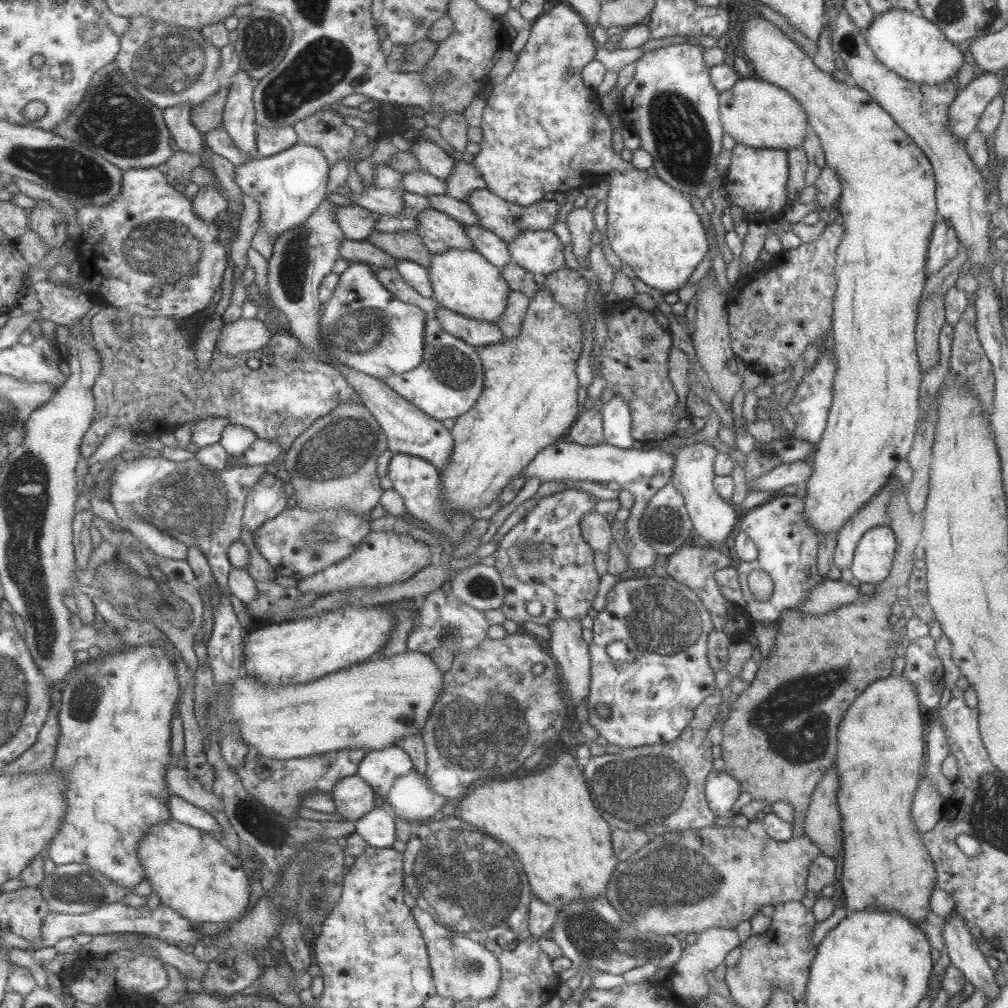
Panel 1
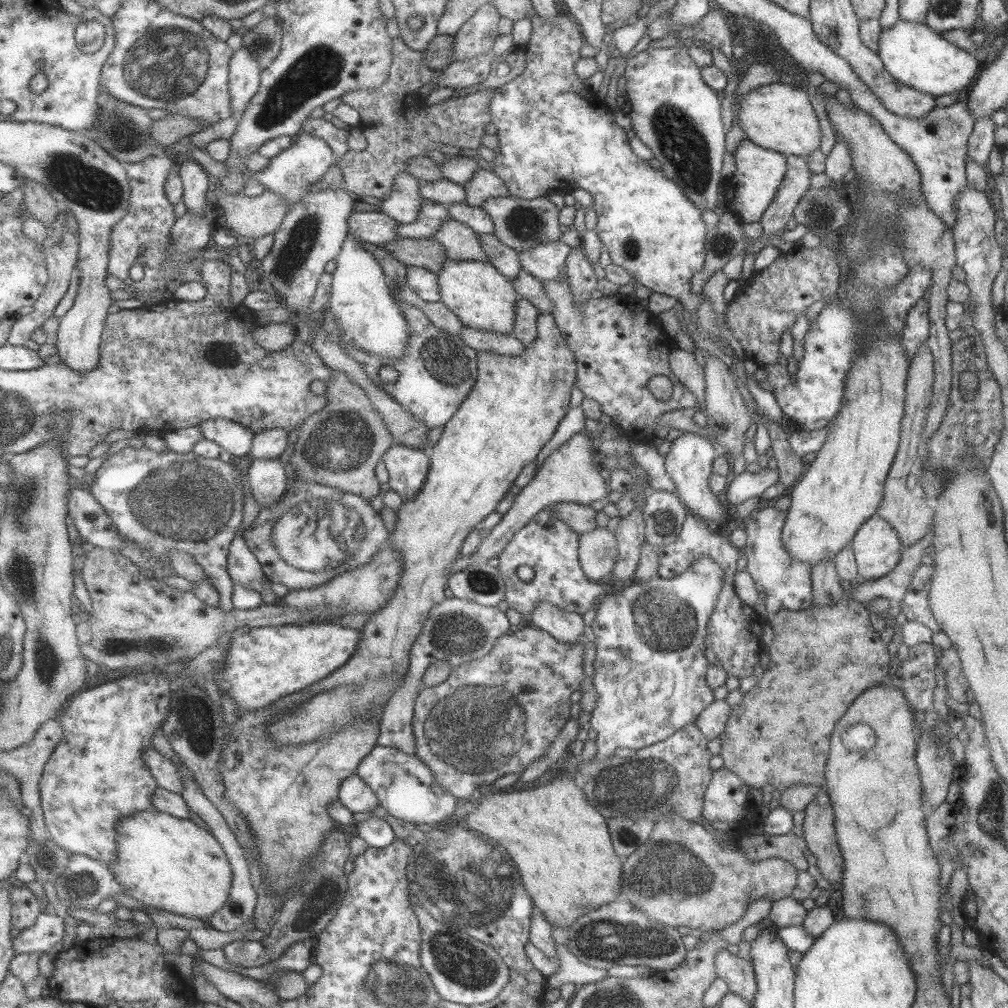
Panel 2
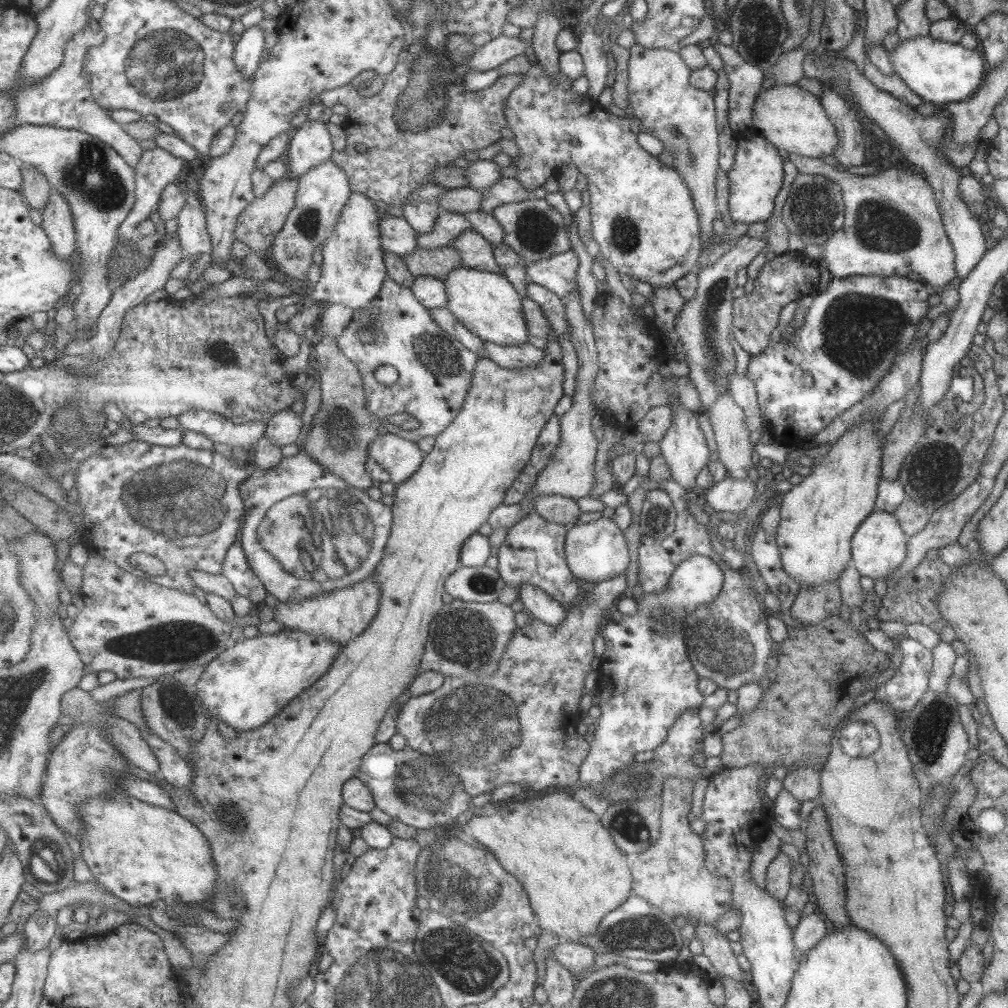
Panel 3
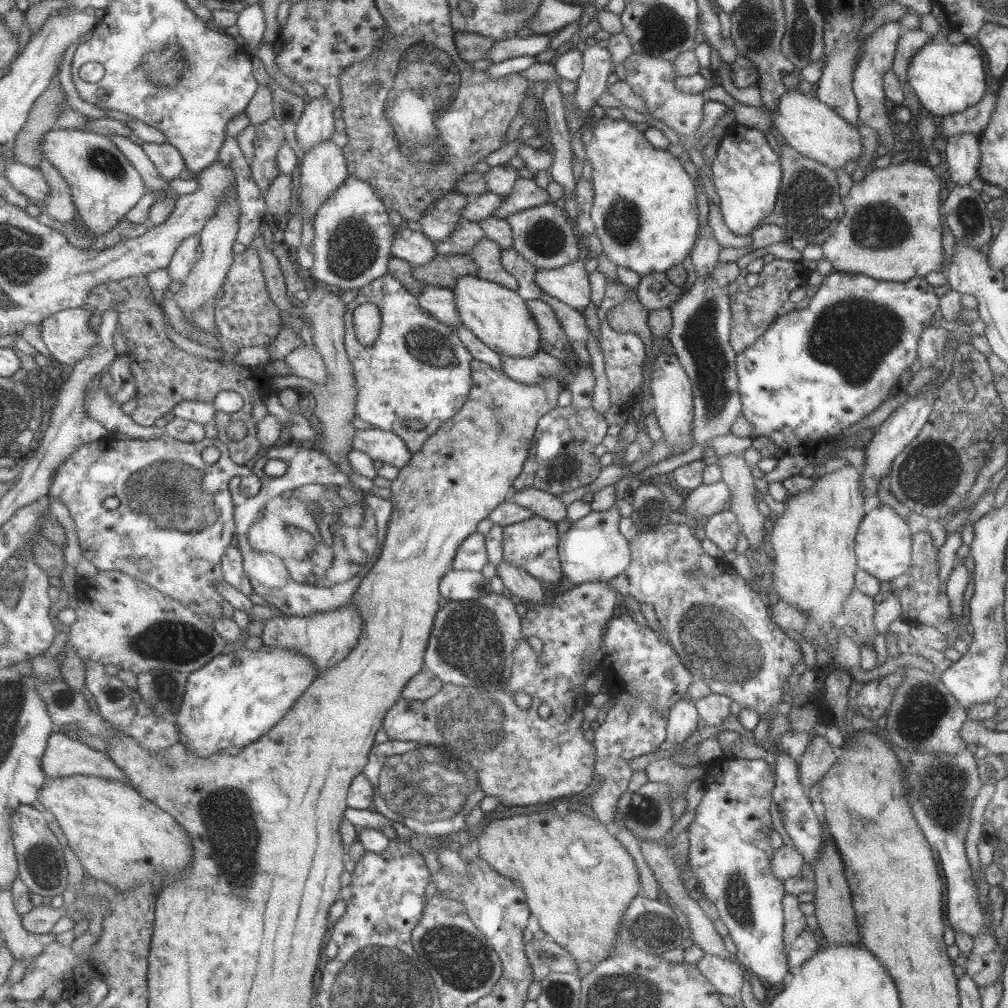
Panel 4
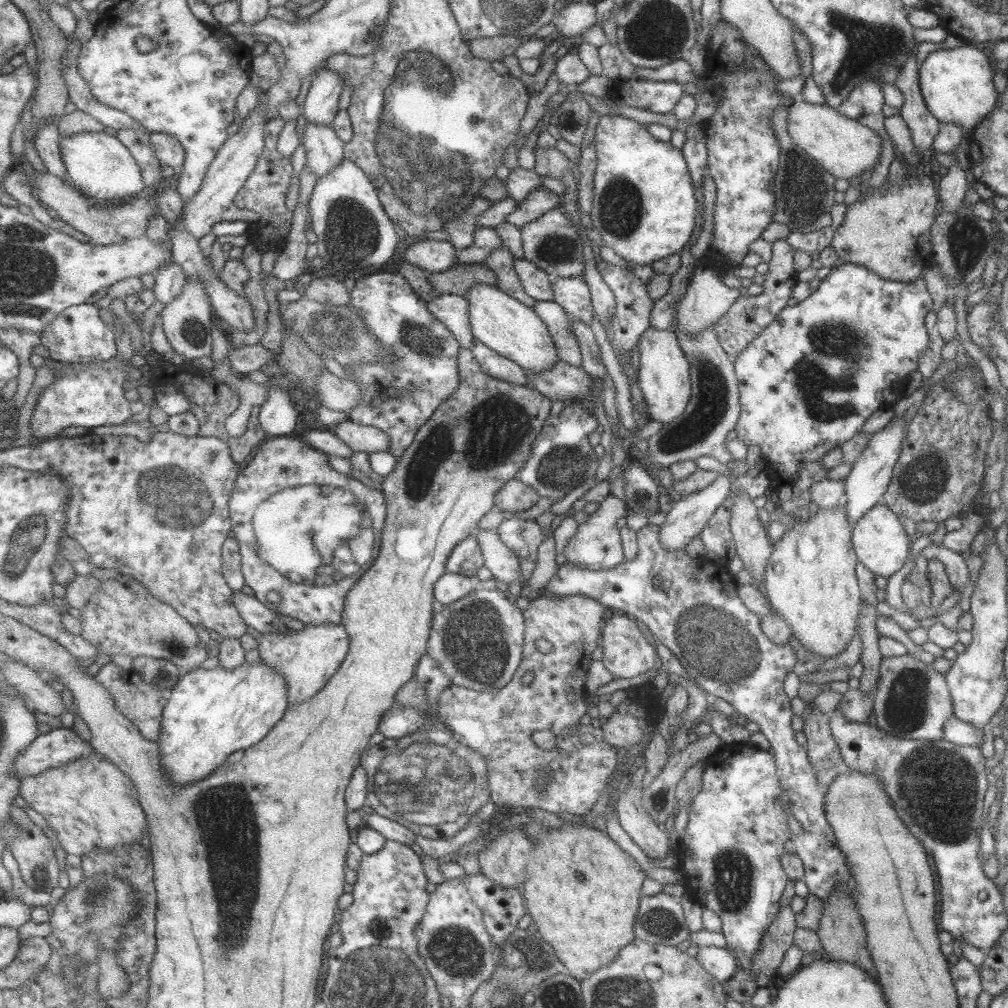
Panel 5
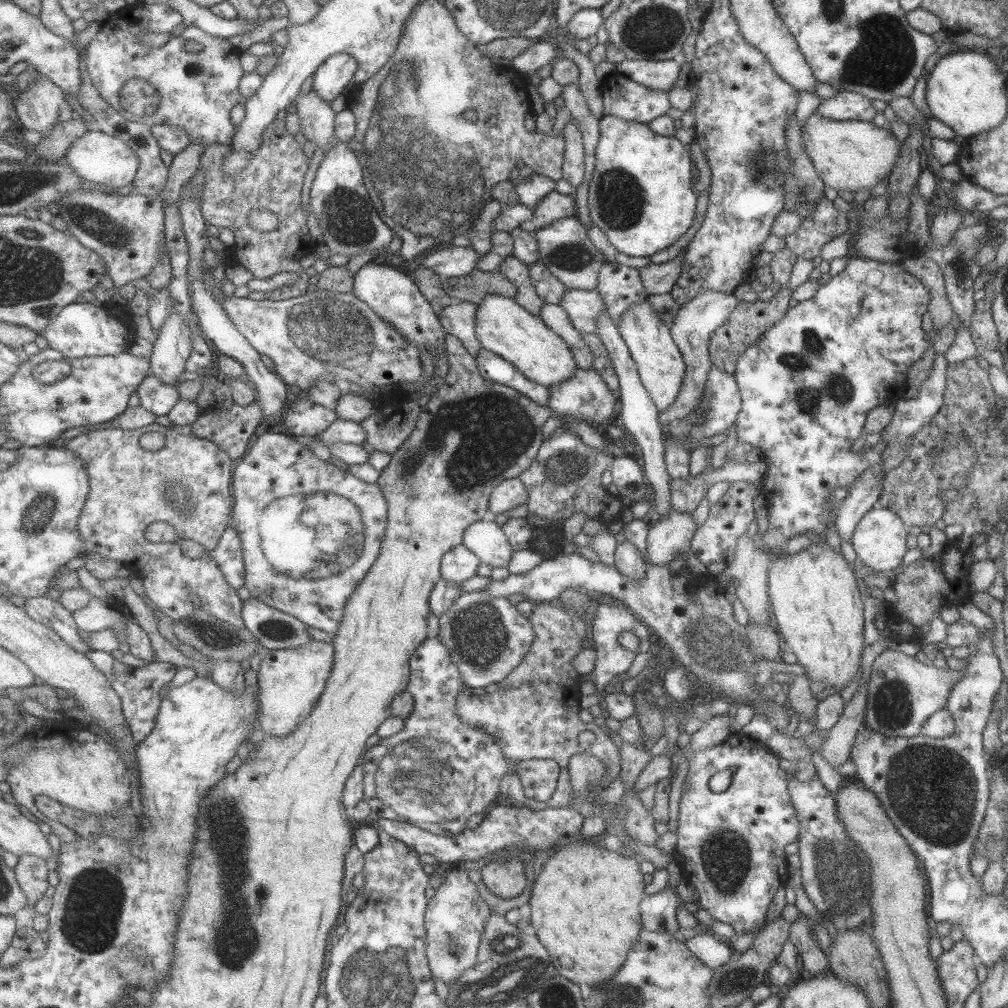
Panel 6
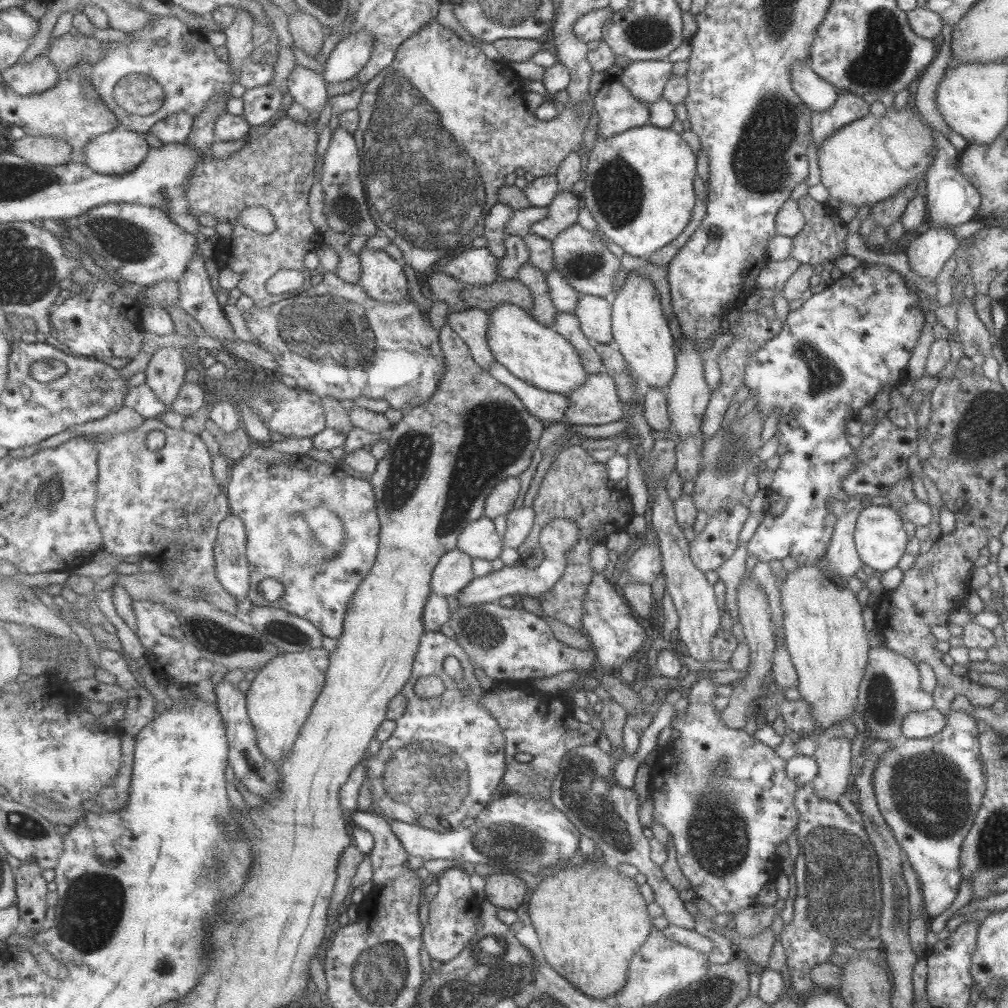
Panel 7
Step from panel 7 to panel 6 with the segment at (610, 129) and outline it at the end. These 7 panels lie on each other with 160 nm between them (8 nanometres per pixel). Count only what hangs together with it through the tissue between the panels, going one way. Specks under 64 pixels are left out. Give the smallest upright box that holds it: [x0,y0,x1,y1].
[600,72,670,123]

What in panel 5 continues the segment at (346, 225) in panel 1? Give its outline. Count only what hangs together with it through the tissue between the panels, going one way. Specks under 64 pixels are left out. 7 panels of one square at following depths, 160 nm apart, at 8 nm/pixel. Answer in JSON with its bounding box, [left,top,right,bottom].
[403,240,458,273]

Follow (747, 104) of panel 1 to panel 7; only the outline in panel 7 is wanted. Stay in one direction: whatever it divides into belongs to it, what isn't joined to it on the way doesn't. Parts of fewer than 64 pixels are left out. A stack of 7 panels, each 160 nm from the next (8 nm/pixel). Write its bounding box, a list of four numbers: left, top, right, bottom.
[817,99,935,209]

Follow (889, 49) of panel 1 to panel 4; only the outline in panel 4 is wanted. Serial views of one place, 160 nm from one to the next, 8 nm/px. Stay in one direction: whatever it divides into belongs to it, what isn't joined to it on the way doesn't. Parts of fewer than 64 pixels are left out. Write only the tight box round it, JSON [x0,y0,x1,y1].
[907,41,985,116]

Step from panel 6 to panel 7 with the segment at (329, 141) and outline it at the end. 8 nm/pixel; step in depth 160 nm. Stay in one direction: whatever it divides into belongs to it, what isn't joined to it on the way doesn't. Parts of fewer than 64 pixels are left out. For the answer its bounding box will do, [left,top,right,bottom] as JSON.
[288,65,328,112]

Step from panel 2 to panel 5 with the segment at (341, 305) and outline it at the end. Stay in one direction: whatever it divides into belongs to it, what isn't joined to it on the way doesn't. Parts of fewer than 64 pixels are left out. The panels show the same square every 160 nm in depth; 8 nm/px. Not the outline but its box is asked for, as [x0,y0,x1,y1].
[310,157,400,282]

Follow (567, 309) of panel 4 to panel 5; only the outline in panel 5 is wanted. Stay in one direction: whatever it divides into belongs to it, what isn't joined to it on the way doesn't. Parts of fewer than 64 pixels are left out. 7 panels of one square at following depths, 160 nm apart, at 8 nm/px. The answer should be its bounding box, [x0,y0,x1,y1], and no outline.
[570,319,606,379]

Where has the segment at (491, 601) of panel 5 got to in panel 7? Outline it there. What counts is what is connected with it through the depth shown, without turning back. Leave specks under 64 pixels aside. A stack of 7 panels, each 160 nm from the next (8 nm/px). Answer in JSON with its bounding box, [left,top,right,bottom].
[449,602,596,684]

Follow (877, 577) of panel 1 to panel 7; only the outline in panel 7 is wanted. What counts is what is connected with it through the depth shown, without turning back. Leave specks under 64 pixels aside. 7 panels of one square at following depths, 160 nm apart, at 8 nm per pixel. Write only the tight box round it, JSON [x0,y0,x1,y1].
[853,504,908,573]

